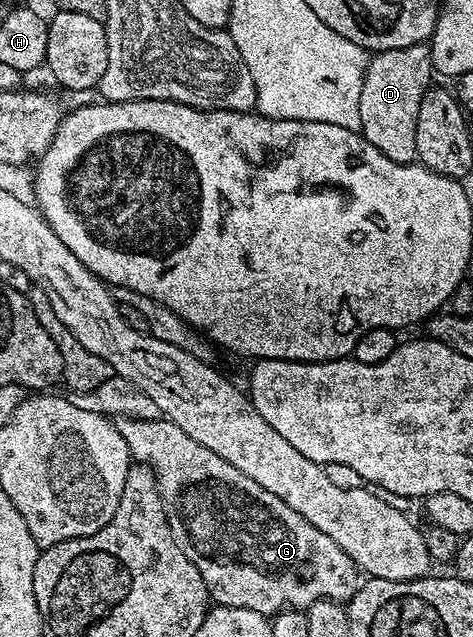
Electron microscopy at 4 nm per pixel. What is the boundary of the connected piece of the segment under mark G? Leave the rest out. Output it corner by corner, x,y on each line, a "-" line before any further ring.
167,418
123,419
117,423
123,441
127,441
130,456
138,464
153,468
157,478
157,495
163,501
167,521
171,525
171,537
179,545
182,556
199,569
210,600
222,607
251,609
255,613
272,617
278,611
308,609
320,599
348,601
358,586
358,568
353,559
327,537
311,521
299,517
291,505
279,501
275,493
267,493
259,481
251,481
247,473
239,473
235,465
223,461
211,449
191,441
179,425

